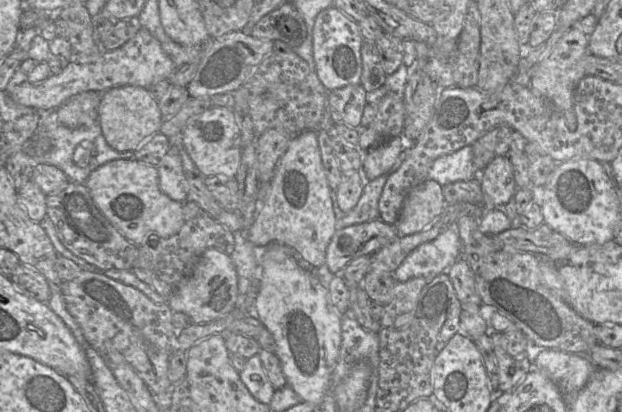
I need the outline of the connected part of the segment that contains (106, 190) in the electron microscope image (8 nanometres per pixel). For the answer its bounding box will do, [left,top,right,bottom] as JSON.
[85,159,183,246]

